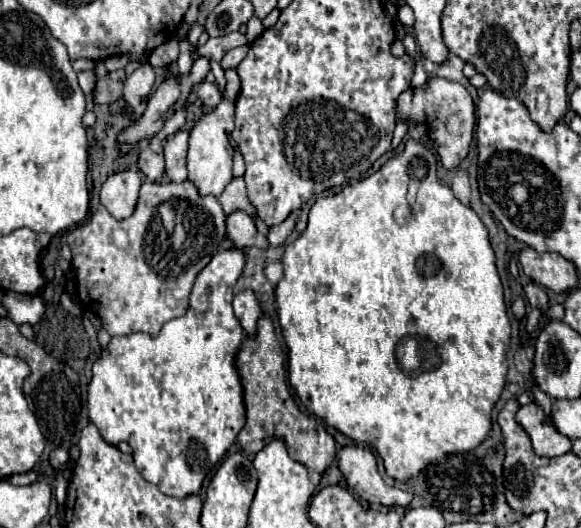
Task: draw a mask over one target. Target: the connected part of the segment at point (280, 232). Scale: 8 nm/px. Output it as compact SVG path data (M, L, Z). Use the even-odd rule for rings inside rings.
M292 213L284 223L280 223L280 225L274 225L272 229L270 229L270 233L268 233L268 241L270 241L270 247L278 247L278 245L282 245L284 241L286 241L286 237L294 231L294 227L296 227L296 223L298 223L298 215L296 213Z

